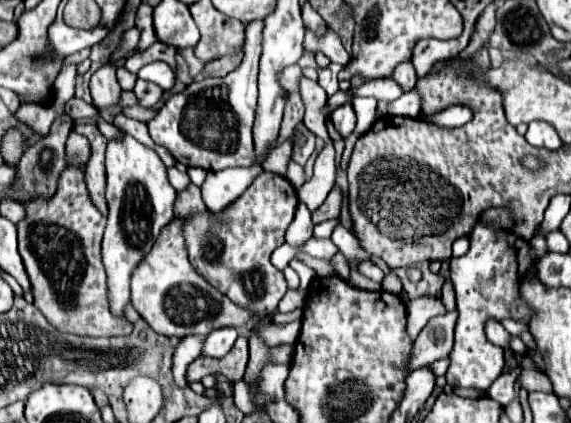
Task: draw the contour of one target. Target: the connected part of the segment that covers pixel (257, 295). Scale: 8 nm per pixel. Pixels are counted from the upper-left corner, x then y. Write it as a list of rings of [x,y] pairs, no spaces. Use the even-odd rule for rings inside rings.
[[[263,171],[225,211],[217,215],[199,215],[199,223],[185,221],[191,265],[235,305],[251,311],[245,331],[251,331],[265,315],[273,315],[277,303],[287,291],[283,273],[271,265],[269,257],[279,245],[283,245],[297,203],[297,191],[285,177]]]

